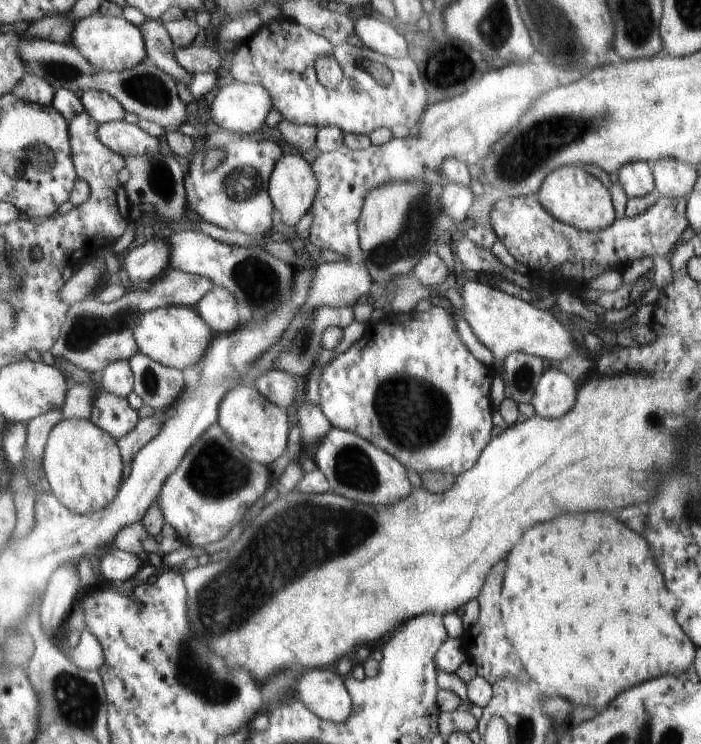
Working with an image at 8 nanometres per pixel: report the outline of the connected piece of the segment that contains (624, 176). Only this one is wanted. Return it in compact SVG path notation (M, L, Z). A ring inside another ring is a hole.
M645 162L620 167L619 181L628 198L643 197L655 190L651 167Z

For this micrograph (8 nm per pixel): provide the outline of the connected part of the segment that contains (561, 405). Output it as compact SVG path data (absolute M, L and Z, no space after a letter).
M553 367L542 373L530 404L539 417L557 419L572 411L576 400L576 384L565 372Z

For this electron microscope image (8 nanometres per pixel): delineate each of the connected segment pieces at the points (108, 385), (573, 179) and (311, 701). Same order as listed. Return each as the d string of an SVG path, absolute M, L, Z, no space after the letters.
M130 361L112 363L100 376L101 390L124 398L135 392L135 372Z
M564 165L557 168L543 182L540 192L537 192L539 203L553 217L563 221L565 225L572 225L574 228L596 232L603 231L615 222L614 208L608 189L584 167L576 165Z
M330 668L306 669L298 677L292 695L322 720L344 723L354 712L354 702L344 680Z

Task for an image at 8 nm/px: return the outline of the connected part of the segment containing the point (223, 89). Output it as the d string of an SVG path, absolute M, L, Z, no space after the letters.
M228 79L221 85L209 112L222 130L253 136L262 128L270 108L271 93L263 86Z

